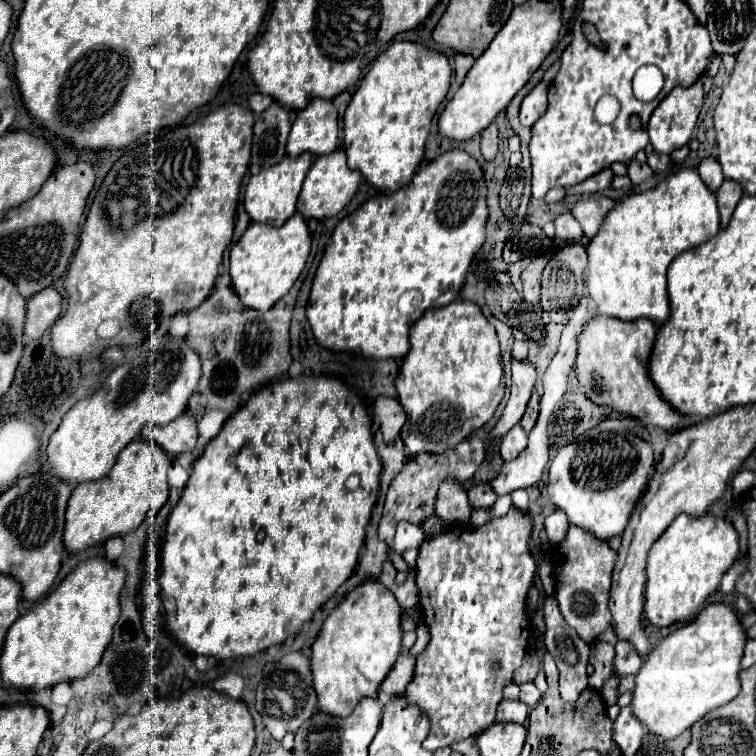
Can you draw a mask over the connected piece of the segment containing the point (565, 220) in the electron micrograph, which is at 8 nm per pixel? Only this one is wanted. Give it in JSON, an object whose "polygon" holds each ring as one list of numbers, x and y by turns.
{"polygon":[[564,212,564,214,556,216,554,226,556,226,556,242,558,244,580,242,584,238,584,232,582,232,580,224,574,220,574,216,570,212]]}

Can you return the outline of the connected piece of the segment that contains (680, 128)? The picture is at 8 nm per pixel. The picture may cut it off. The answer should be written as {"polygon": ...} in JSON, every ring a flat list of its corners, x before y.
{"polygon":[[698,80,696,84,688,86,688,88,674,88,652,112,650,122,648,122,648,134,650,134,650,144,654,146,654,152,658,154,670,154,672,150,684,146,696,126,700,108,704,104,704,90,702,90,702,82]]}

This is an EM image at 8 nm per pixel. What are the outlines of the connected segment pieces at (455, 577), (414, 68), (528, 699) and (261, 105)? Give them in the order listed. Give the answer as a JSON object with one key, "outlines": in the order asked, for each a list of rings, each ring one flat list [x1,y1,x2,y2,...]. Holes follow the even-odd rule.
{"outlines":[[[510,508,510,512,502,518,494,518,492,522,480,526,480,528,464,528,464,526,454,526,454,528,448,528,446,532,434,536,434,538,428,538,422,542,420,546,420,554,418,554,418,564,416,564,416,584,418,584,418,590,420,590,420,608,424,612,424,622,430,630,430,642,426,646,426,650,418,656,416,660,416,672,414,672,414,678,412,682,408,684,406,688,406,696,412,704,418,704,428,716,430,716,430,736,424,740,424,748,426,750,438,750,438,748,446,748,450,746,452,742,458,742,458,740,464,740,484,728,488,728,496,716,496,706,498,702,502,700,502,690,506,684,512,682,512,674,516,668,520,668,522,664,522,658,528,650,528,636,530,636,530,622,528,622,528,616,526,616,526,594,528,594,528,588,532,586,534,582,534,572,536,572,536,562,528,550,528,538,530,538,530,532,532,532,532,516,530,514,522,514,518,508],[498,664,498,670,492,670,492,666]],[[394,42,386,52,382,52,370,66,368,74,362,78,360,86,352,94,352,100,344,112,344,150,348,158,348,168,360,172,364,180,378,190,400,190,412,180,422,156,424,142,430,134,432,118,446,98,450,88,452,68,444,54,428,50,414,42]],[[524,682,524,684,520,684,520,700,522,700,526,706,530,706,530,708,534,708,534,706,538,704,540,692,538,692,538,688,536,688,534,682]],[[256,92,256,94,252,94,252,96,248,98,248,108,250,108,256,116,258,116,260,112,264,112,270,104,272,104,272,98,266,96,266,94,260,94,260,92]]]}

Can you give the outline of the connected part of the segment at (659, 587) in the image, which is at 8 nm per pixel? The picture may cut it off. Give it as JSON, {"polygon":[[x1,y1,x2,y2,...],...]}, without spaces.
{"polygon":[[680,514,648,552,648,564,646,564,648,580,646,580,646,604,644,604,646,620,658,628,672,626,676,622,688,622,702,608,704,600,718,590,722,574,726,574,726,570,734,564,736,556,738,556,738,534,730,520,716,518,710,514,704,514,700,518]]}

